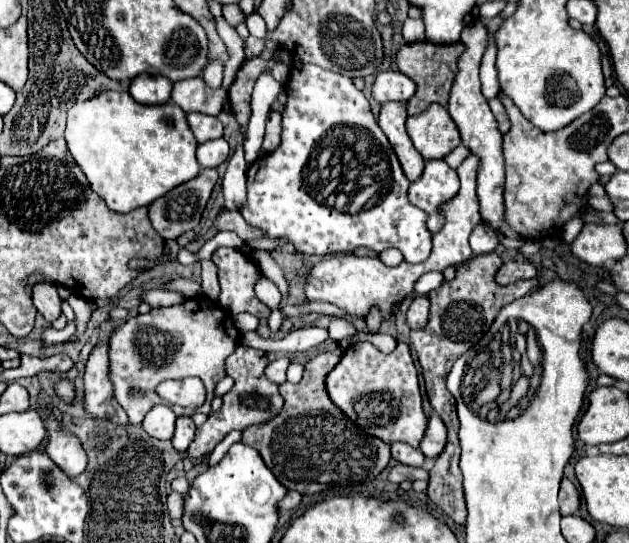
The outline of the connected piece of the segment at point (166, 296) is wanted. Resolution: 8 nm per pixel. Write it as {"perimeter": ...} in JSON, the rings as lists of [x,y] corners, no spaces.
{"perimeter":[[[147,291],[143,293],[143,301],[149,303],[151,307],[169,307],[169,305],[177,305],[177,303],[185,303],[187,297],[183,297],[181,293],[175,291]]]}

